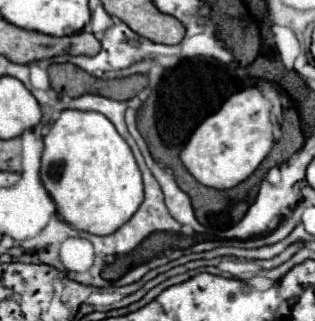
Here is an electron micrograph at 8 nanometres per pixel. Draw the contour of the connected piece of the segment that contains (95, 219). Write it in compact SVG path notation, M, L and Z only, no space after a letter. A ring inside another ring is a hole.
M64 110L44 136L40 178L56 202L58 214L76 230L112 234L144 200L142 176L130 146L100 112Z

